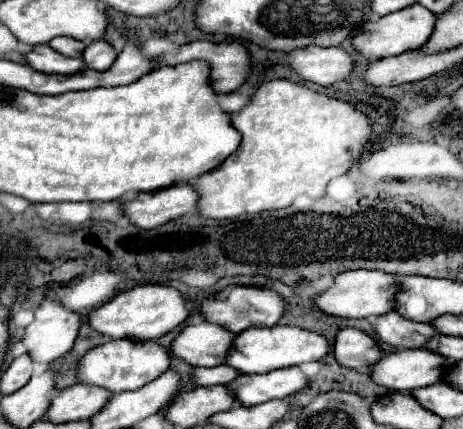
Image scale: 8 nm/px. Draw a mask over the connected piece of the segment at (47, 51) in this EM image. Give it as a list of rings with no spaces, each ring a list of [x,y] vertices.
[[[49,44],[33,46],[33,50],[29,54],[25,54],[25,58],[31,68],[45,72],[45,74],[67,76],[67,74],[77,74],[85,66],[85,62],[81,58],[65,58],[63,54],[55,52]]]

